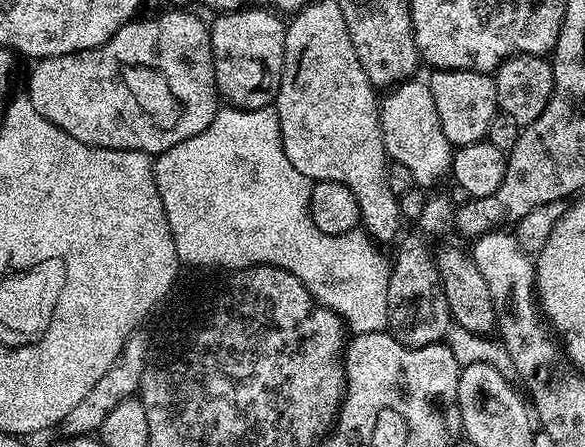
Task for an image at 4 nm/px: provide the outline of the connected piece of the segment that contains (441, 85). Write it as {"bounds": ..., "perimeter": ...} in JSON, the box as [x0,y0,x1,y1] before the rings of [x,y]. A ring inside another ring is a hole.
{"bounds":[428,69,500,148],"perimeter":[[[435,69],[433,73],[428,85],[436,104],[436,116],[440,116],[440,128],[444,128],[444,136],[448,136],[451,146],[457,148],[483,141],[488,124],[500,113],[493,77],[475,70]]]}

